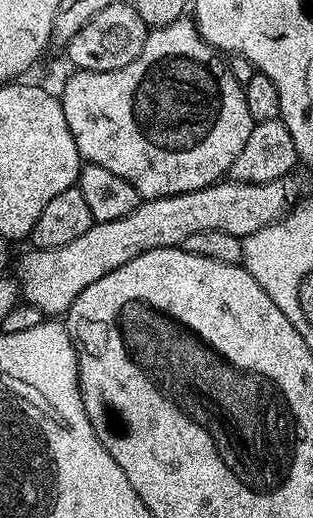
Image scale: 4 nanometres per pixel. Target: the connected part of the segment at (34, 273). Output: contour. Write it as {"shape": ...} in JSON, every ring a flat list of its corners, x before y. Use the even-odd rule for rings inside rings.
{"shape":[[227,179,225,182,210,184,206,188,184,194,142,200,136,206,136,210,132,210,132,214,124,214,124,218,116,218,116,222,96,222,88,230,84,230,84,234,80,234,76,242,68,242,68,246,34,248,24,253,22,261,18,264,18,276,16,275,16,285,21,299,36,306,47,317,58,318,70,309,72,302,76,302,80,290,88,290,92,282,104,278,104,274,112,274,112,270,120,270,124,262,132,262,132,258,148,250,179,247,184,238,189,238,191,234,200,234,200,230,224,230,224,234,232,234,239,238,251,236,256,230,282,219,284,209,287,207,286,192,282,186,284,186,282,180,240,184,237,180]]}

